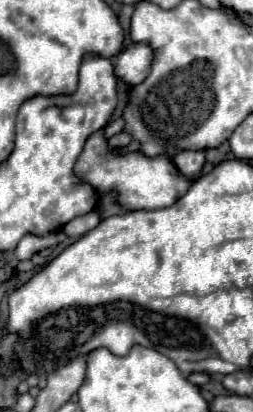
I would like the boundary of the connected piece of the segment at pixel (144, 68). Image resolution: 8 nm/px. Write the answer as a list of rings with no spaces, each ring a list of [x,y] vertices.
[[[131,44],[119,56],[115,56],[113,62],[115,62],[115,74],[123,82],[135,86],[143,82],[151,70],[153,48],[149,44]]]

